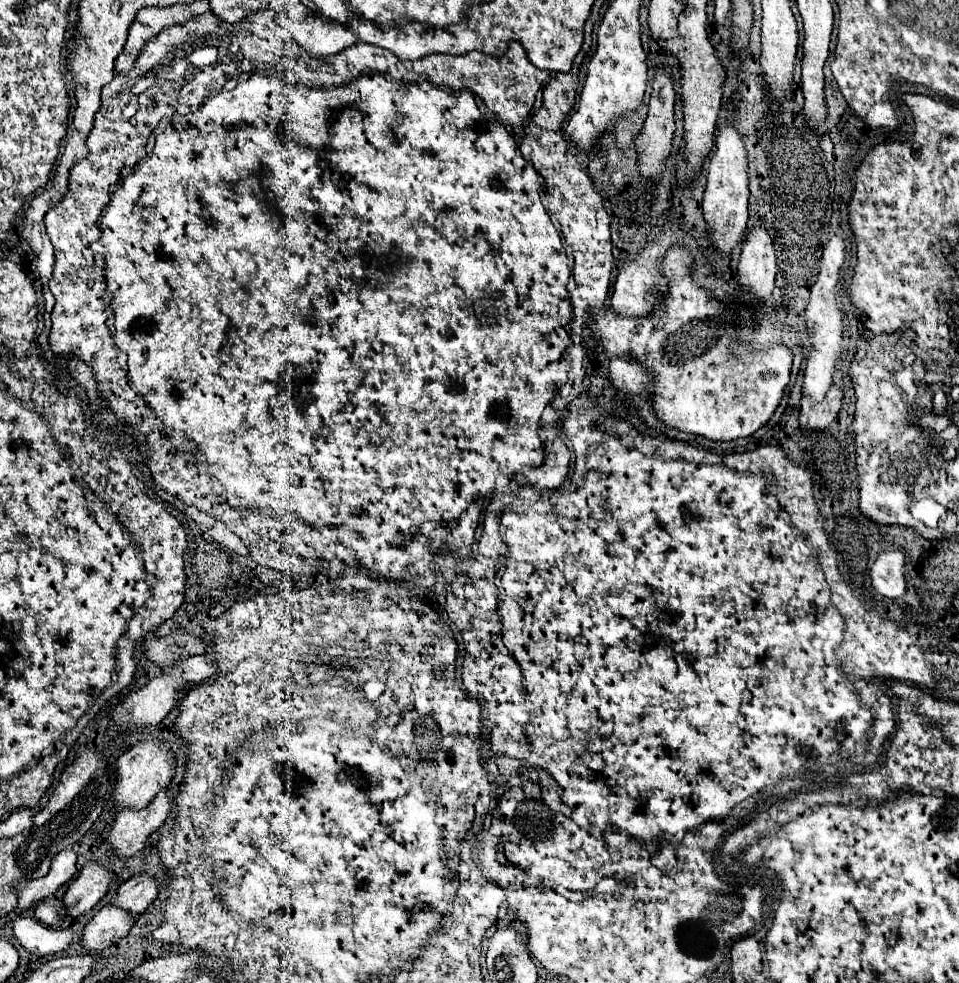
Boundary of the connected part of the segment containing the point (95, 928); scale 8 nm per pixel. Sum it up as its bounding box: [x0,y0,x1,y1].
[82,905,136,953]

